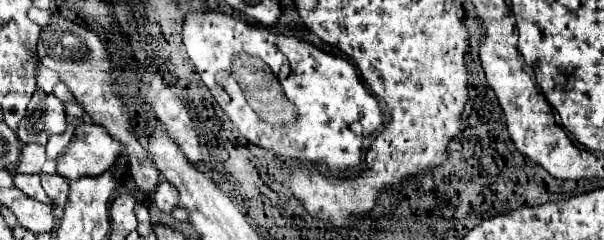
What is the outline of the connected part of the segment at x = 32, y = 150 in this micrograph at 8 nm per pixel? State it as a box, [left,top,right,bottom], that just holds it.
[18,145,46,173]

